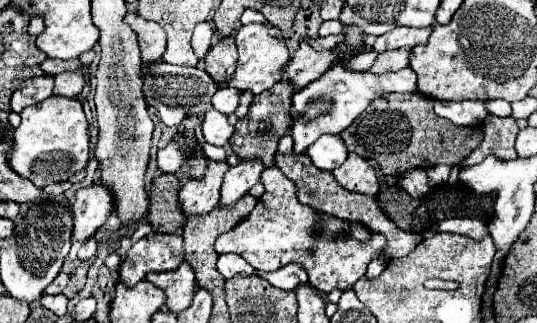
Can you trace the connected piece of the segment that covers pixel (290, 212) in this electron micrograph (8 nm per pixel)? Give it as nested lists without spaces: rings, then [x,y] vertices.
[[[276,167],[264,169],[262,183],[266,191],[258,199],[250,217],[240,221],[236,229],[218,237],[214,245],[214,251],[218,255],[236,253],[258,271],[278,271],[288,263],[300,263],[308,271],[310,285],[324,293],[328,293],[330,289],[344,289],[344,291],[352,289],[352,285],[366,273],[368,263],[374,257],[382,255],[386,239],[378,233],[372,233],[370,241],[358,241],[352,237],[326,239],[318,235],[316,233],[316,225],[320,225],[318,211],[298,201],[294,183]]]

